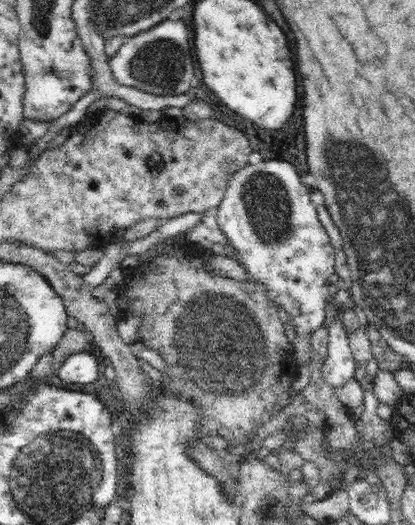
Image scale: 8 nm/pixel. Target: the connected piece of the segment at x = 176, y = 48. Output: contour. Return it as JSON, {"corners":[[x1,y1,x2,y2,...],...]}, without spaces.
{"corners":[[162,21,156,27,126,39,124,45,110,57,110,71,114,81,122,87,140,89,158,97,174,97,192,93,194,63,188,41,188,27,184,21]]}

